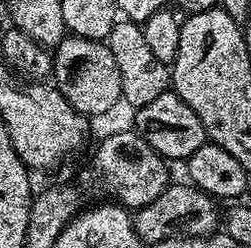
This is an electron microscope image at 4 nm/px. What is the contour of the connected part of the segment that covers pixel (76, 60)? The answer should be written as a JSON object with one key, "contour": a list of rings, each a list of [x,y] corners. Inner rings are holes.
{"contour":[[[65,36],[53,54],[53,85],[65,96],[65,100],[84,116],[91,114],[107,114],[115,105],[120,105],[123,93],[121,92],[121,72],[117,69],[117,60],[113,60],[113,52],[106,41],[85,40],[74,36]]]}

